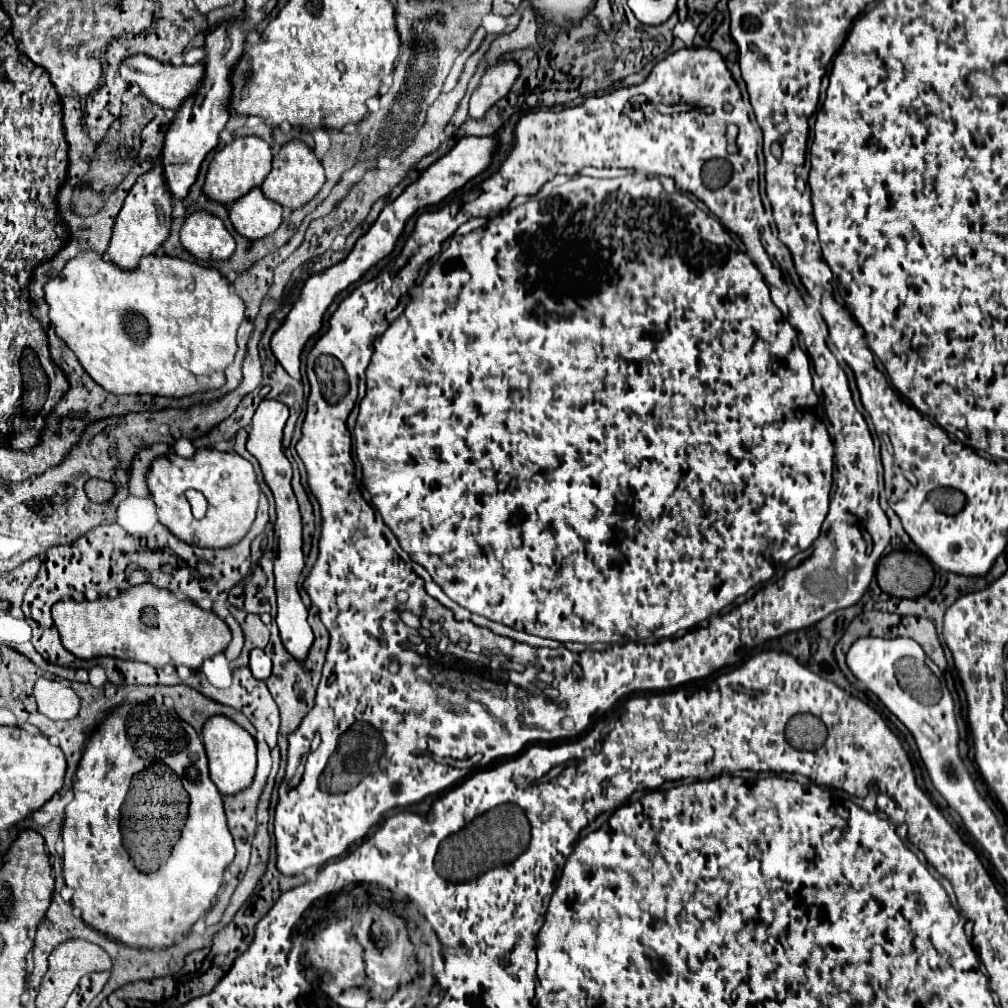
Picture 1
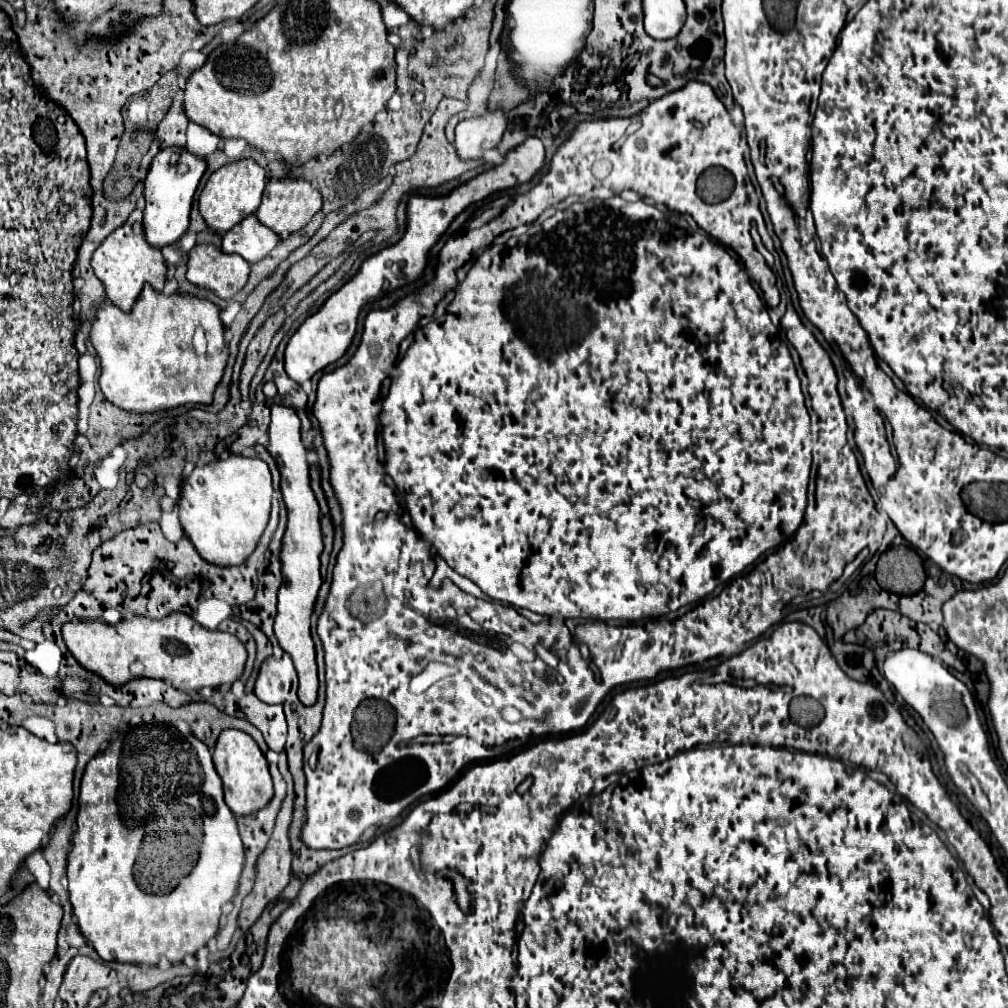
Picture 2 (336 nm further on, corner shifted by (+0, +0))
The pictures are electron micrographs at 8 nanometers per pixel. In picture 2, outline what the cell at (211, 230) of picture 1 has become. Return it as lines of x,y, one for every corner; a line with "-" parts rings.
195,244
187,254
187,280
213,290
219,298
233,298
247,282
249,264
239,254
225,254
215,244

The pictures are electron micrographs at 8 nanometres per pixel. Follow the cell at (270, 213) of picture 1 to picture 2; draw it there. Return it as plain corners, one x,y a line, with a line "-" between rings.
249,214
239,224
235,224
229,232
223,234
221,250
227,254
239,254
249,264
253,264
265,258
277,246
277,242
279,236
265,224
257,222
255,214

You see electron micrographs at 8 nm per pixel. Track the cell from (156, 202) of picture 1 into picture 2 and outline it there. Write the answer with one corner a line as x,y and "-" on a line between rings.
135,208
127,222
103,240
103,244
95,250
91,258
91,266
95,270
95,276
103,282
107,298
113,300
113,304
117,304
121,310
131,310
145,282
149,282
155,290
163,290
167,274
165,258
161,254
161,248
149,246
149,242
145,240
141,208

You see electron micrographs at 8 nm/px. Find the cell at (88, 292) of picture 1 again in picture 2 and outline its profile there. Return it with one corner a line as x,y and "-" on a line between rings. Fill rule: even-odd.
145,284
143,292
139,294
137,302
129,312
121,310
109,300
97,304
95,318
91,320
89,340
101,360
99,386
103,396
111,404
133,412
157,412
181,404
211,404
215,386
223,376
227,356
229,356
227,342
225,342
225,326
219,318
219,308
213,302
181,292
167,296
163,292
153,290
151,284
-
193,330
195,334
201,334
203,354
197,354
193,350
191,344

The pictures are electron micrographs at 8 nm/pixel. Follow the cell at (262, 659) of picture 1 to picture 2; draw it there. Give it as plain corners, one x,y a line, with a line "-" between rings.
283,654
281,658
269,656
259,668
255,680
255,694
267,704
283,704
289,700
293,680
297,680
297,672
291,658
287,654

